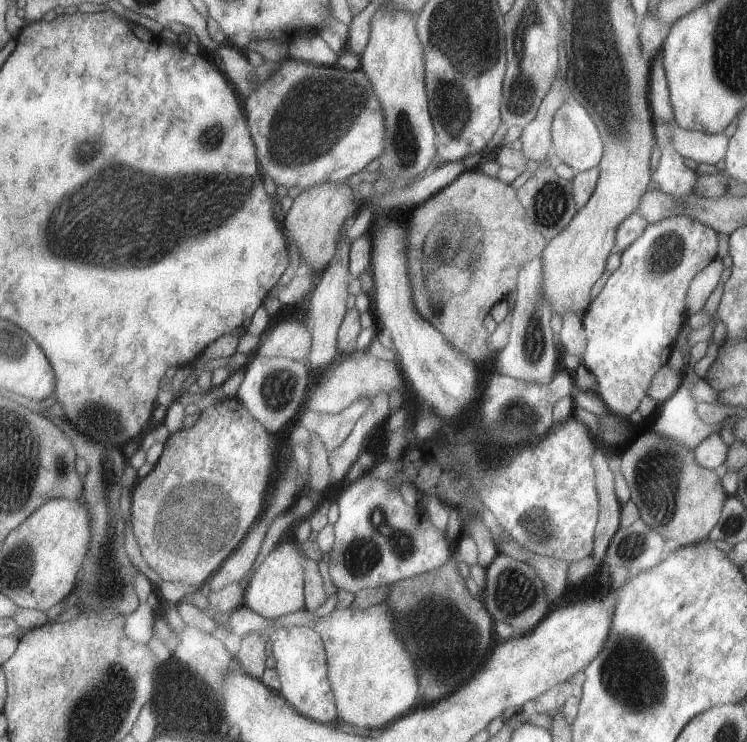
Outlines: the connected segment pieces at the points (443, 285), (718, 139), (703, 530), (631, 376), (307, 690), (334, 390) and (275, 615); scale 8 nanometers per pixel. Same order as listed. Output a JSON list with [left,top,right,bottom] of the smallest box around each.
[[408,168,548,364],[672,126,730,165],[620,430,729,546],[581,216,718,421],[264,625,341,723],[307,352,406,415],[245,542,307,619]]

